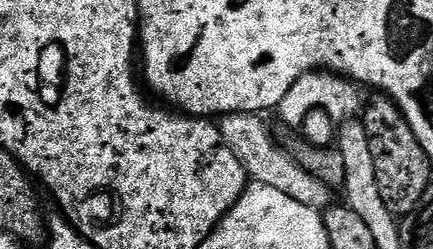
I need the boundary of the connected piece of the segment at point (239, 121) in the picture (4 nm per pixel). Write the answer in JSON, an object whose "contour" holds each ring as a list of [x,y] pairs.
{"contour":[[[226,114],[220,119],[221,141],[245,166],[245,173],[253,182],[267,184],[267,188],[276,188],[283,196],[291,196],[291,200],[299,200],[299,204],[307,204],[312,210],[326,211],[334,205],[334,187],[323,180],[311,176],[307,168],[303,168],[290,156],[288,149],[273,139],[264,117],[255,114]]]}

